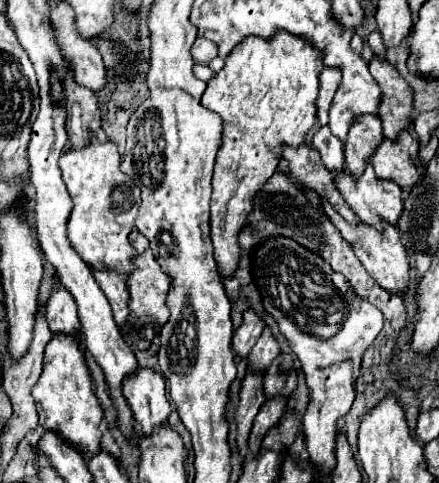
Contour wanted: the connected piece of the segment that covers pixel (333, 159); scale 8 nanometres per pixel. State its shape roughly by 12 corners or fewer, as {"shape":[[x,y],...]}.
{"shape":[[321,127],[311,145],[331,173],[345,167],[343,143]]}

